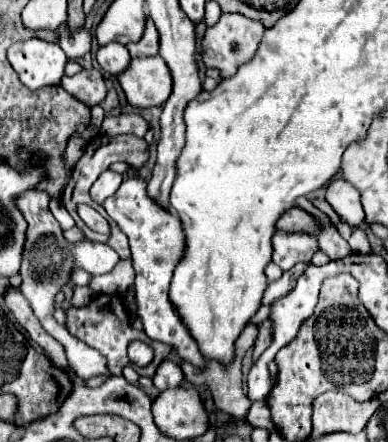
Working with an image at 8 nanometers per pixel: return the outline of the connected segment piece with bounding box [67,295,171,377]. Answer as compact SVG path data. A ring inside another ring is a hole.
M97 295L97 297L91 301L91 305L79 307L79 309L75 309L75 307L69 309L69 311L67 311L67 329L69 329L69 333L73 333L73 337L77 337L77 339L81 339L83 343L87 343L89 347L97 349L97 351L107 359L107 365L109 365L111 375L121 375L121 369L129 363L139 375L153 377L157 365L159 365L159 363L169 355L169 351L171 351L171 347L161 345L161 349L153 349L153 351L155 351L155 357L153 357L153 361L151 361L147 367L139 367L137 363L133 363L133 361L127 357L129 343L135 341L135 339L137 339L137 341L143 341L143 343L149 343L149 339L147 339L141 331L137 331L137 329L133 329L133 327L129 325L129 315L127 315L127 311L125 311L123 303L119 303L119 297L115 297L115 295Z

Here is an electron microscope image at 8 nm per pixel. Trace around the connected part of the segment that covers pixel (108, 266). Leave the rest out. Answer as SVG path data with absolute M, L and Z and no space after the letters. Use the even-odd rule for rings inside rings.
M89 239L73 245L73 257L75 265L89 271L91 275L109 273L119 261L119 255L109 245L93 243Z

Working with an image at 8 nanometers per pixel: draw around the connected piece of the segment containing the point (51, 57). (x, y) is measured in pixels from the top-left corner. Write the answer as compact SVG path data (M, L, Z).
M27 39L11 45L7 59L29 91L59 85L67 63L63 49L57 43L47 43L43 39Z

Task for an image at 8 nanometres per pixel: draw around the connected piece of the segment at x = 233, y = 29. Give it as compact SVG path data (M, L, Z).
M221 13L219 21L205 29L203 43L201 43L201 49L203 49L201 61L205 67L217 69L221 73L221 79L229 79L233 77L233 73L237 73L237 69L243 63L253 59L253 55L259 49L263 33L265 33L265 25L261 25L259 21L247 19L245 15L239 15L239 13Z

